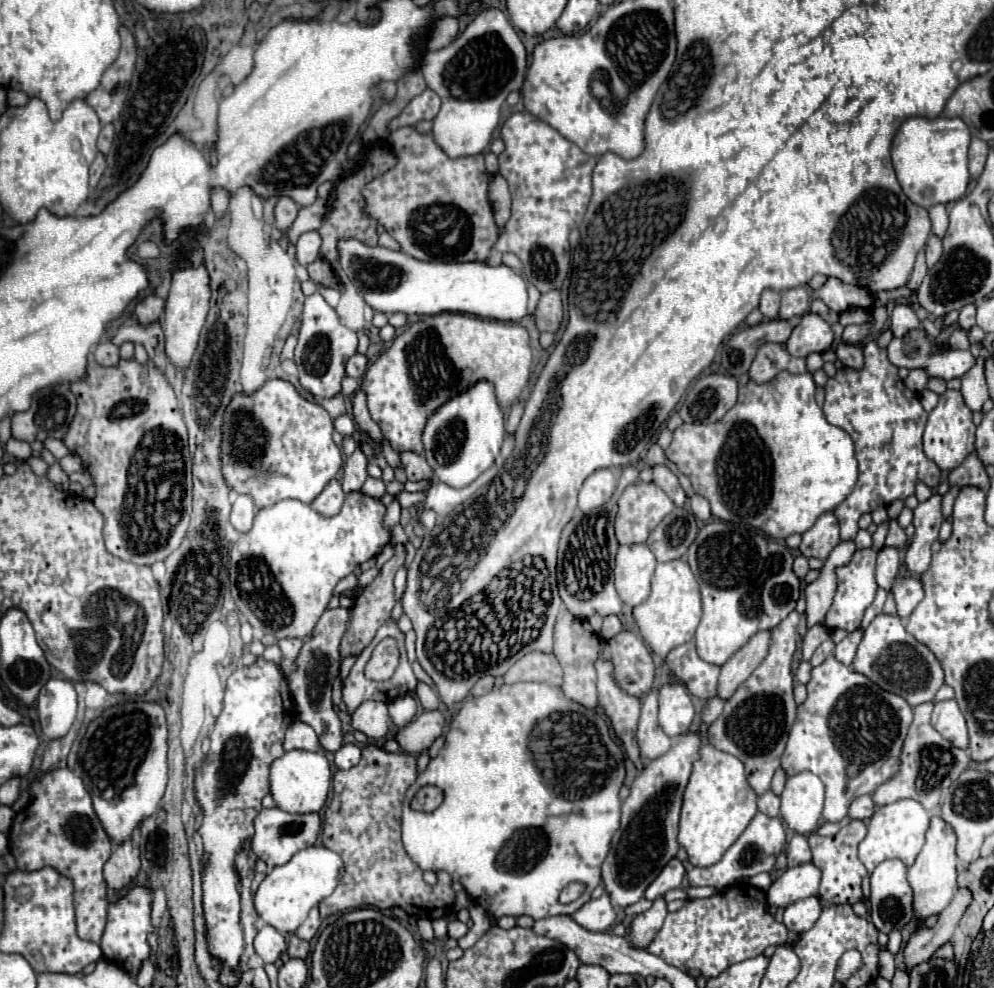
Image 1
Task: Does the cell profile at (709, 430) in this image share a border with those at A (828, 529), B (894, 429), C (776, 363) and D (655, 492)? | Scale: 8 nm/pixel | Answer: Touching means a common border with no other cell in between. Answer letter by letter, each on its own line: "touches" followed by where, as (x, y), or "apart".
A: touches (816, 520)
B: touches (854, 452)
C: touches (776, 376)
D: apart

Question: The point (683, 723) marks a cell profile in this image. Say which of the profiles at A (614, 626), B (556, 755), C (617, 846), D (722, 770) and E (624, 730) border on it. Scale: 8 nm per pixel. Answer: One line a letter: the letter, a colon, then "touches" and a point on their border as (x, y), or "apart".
A: apart
B: apart
C: touches (682, 733)
D: apart
E: apart

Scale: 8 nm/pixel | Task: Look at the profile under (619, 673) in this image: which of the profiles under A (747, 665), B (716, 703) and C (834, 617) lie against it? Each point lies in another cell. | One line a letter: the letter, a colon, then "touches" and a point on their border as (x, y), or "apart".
A: apart
B: apart
C: apart

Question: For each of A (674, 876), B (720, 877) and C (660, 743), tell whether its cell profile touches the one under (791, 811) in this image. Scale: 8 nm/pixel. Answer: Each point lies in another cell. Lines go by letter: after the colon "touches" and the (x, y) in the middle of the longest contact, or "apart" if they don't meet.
A: apart
B: touches (783, 823)
C: apart

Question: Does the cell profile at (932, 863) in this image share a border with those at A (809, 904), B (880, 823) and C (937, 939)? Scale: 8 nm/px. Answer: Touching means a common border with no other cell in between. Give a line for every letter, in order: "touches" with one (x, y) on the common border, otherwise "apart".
A: apart
B: touches (924, 841)
C: touches (950, 901)

